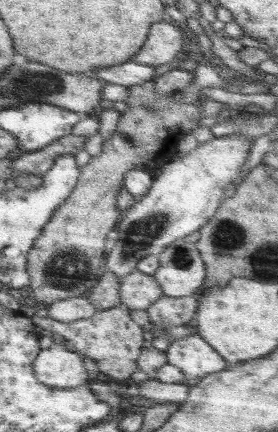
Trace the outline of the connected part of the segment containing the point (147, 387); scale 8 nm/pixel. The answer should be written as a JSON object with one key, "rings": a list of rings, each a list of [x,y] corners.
{"rings":[[[152,375],[145,380],[137,384],[139,394],[153,403],[176,403],[181,405],[183,401],[187,399],[189,393],[189,383],[163,383],[158,379],[155,379]]]}

